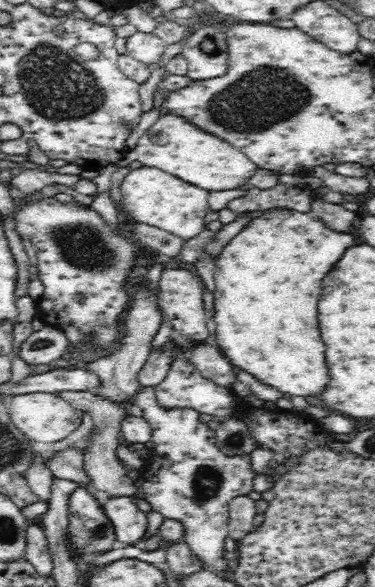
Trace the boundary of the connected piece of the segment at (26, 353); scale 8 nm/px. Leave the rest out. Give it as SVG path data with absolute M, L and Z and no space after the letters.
M49 330L33 332L18 349L18 359L30 367L50 367L66 351L69 341L58 332Z

